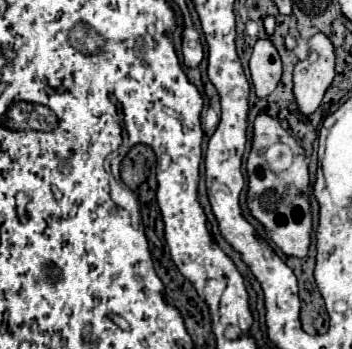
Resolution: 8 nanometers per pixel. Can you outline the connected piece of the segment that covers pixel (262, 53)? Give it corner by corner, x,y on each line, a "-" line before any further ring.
269,38
257,40
251,60
249,60
249,70
251,70
255,94
259,98
269,96
281,82
281,70
283,70
281,58

